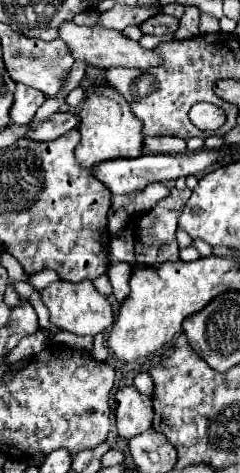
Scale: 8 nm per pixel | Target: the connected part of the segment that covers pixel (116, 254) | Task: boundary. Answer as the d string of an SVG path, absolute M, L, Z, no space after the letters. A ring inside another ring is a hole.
M171 188L169 196L165 196L163 200L157 202L157 206L147 212L145 216L141 216L139 220L135 220L135 224L127 226L125 230L119 232L117 238L111 240L109 244L109 260L111 262L127 262L131 266L155 266L159 262L175 262L179 260L179 248L177 248L177 240L175 240L175 230L177 230L177 216L183 210L183 206L187 204L191 196L191 190L179 190L179 188Z

